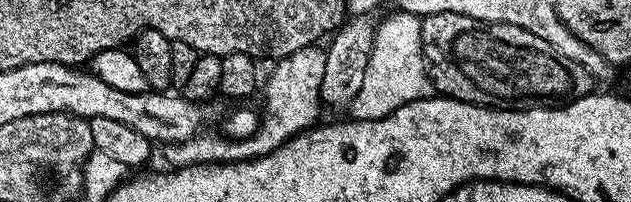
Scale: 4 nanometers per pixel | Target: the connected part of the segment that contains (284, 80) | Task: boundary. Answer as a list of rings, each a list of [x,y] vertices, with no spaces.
[[[310,46],[295,54],[285,56],[272,65],[273,73],[269,81],[264,81],[265,112],[260,117],[253,136],[242,140],[226,138],[224,135],[205,136],[198,134],[190,140],[181,140],[178,144],[161,144],[160,152],[172,160],[174,168],[186,168],[196,164],[234,164],[240,160],[255,160],[258,156],[271,154],[283,146],[292,136],[298,136],[318,123],[317,115],[323,112],[321,103],[321,83],[325,73],[325,57],[322,49]]]

